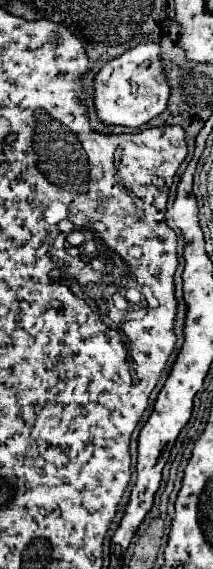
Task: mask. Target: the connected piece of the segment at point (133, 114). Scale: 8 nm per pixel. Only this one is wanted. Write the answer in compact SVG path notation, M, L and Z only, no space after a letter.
M139 44L107 62L95 76L95 108L99 120L127 128L139 128L167 108L171 86L161 62L161 46Z

